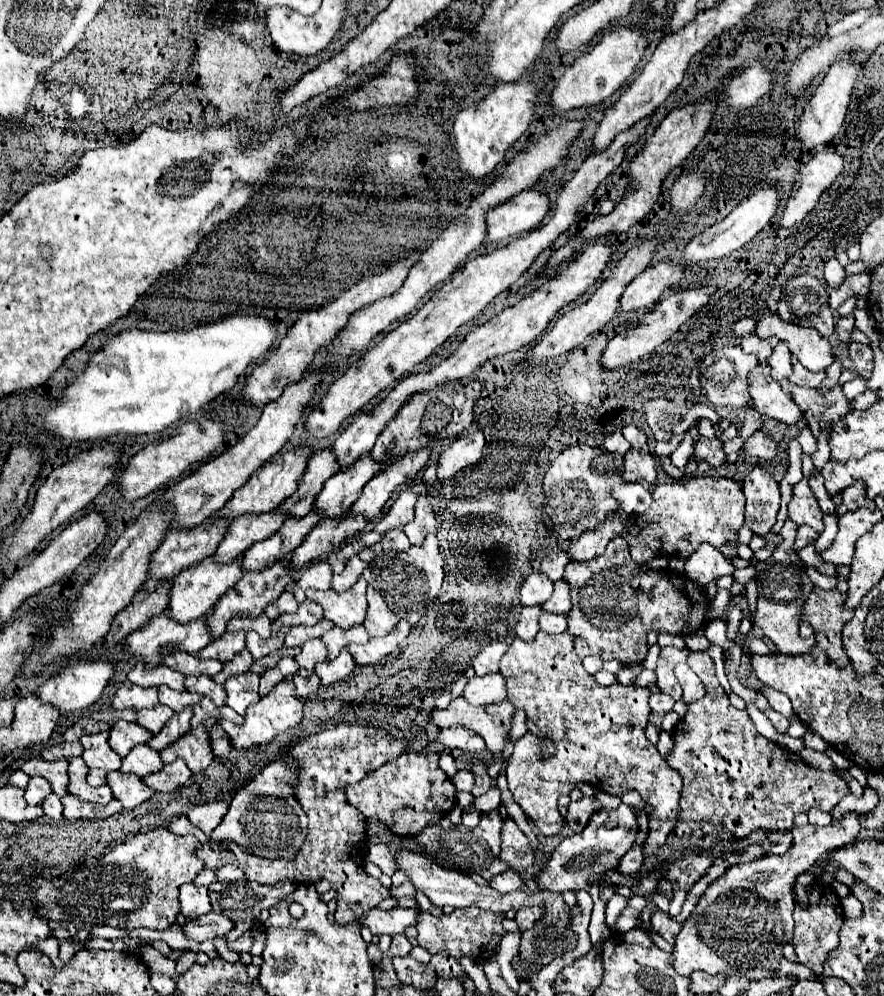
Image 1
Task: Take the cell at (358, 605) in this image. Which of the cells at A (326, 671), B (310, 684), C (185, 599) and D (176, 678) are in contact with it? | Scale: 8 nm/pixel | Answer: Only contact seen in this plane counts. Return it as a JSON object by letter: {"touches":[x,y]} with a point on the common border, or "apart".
{"A":"apart","B":"apart","C":"apart","D":"apart"}

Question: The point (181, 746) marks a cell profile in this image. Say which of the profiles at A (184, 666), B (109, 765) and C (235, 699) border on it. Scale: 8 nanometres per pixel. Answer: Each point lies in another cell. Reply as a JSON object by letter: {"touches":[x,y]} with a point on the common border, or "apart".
{"A":"apart","B":"apart","C":"apart"}

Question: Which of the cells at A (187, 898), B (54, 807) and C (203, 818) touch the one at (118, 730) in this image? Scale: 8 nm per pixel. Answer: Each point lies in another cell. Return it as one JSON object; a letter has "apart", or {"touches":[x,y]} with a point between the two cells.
{"A":"apart","B":"apart","C":"apart"}

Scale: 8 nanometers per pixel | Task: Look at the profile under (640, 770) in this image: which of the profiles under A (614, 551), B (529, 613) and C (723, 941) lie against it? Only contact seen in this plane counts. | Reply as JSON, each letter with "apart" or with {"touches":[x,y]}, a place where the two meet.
{"A":{"touches":[573,645]},"B":{"touches":[527,639]},"C":"apart"}

